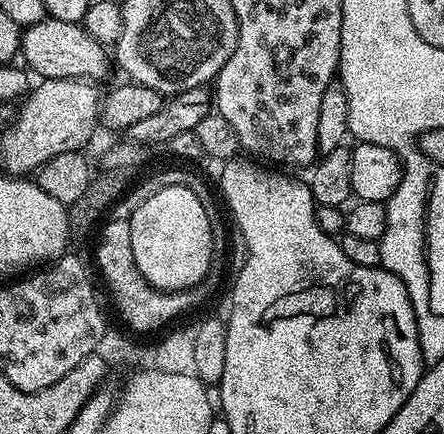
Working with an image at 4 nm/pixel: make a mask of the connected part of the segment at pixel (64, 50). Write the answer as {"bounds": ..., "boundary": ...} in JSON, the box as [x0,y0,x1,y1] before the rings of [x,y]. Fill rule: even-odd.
{"bounds":[20,18,112,81],"boundary":[[[52,18],[42,19],[25,28],[22,33],[20,59],[35,76],[42,79],[84,79],[99,81],[110,71],[112,59],[107,48],[96,37],[86,32],[81,23],[56,21]]]}

